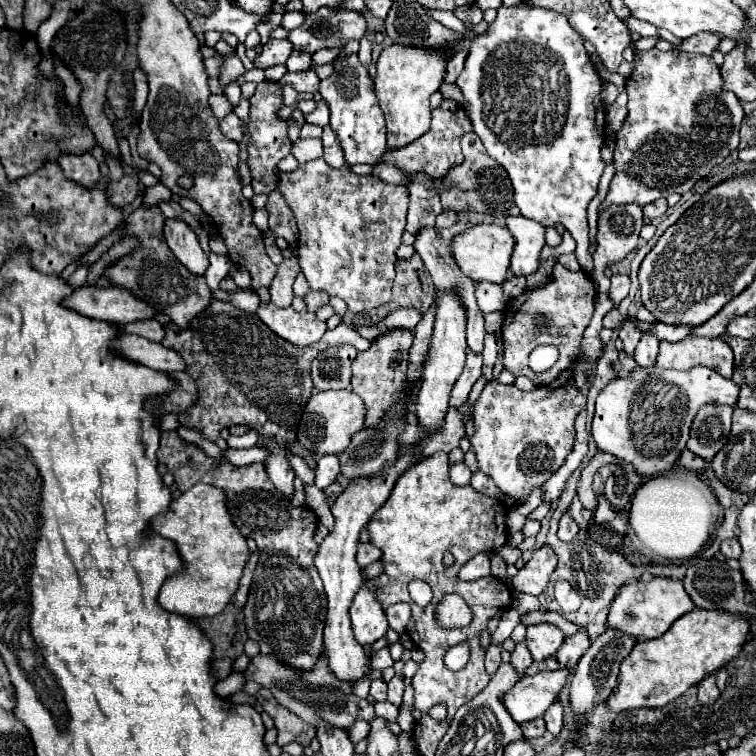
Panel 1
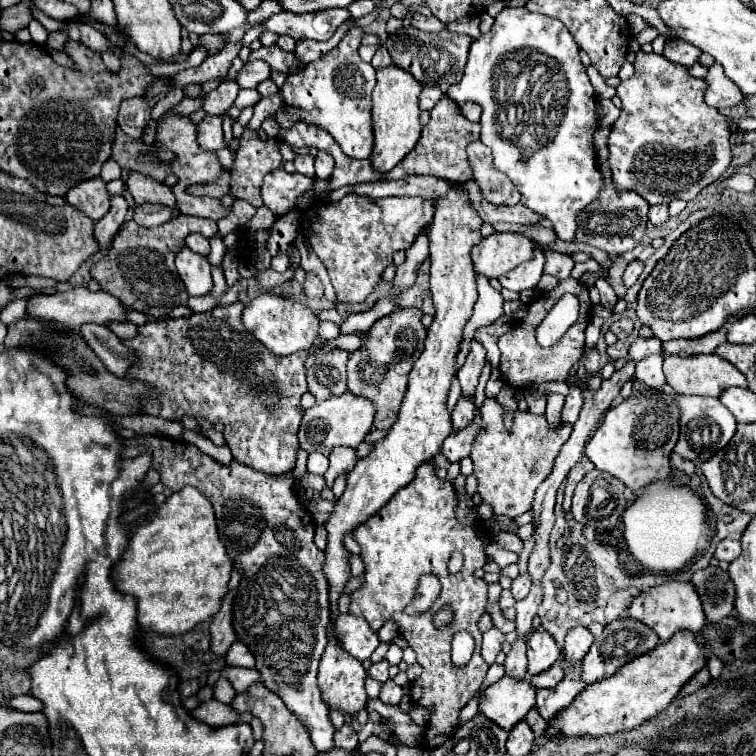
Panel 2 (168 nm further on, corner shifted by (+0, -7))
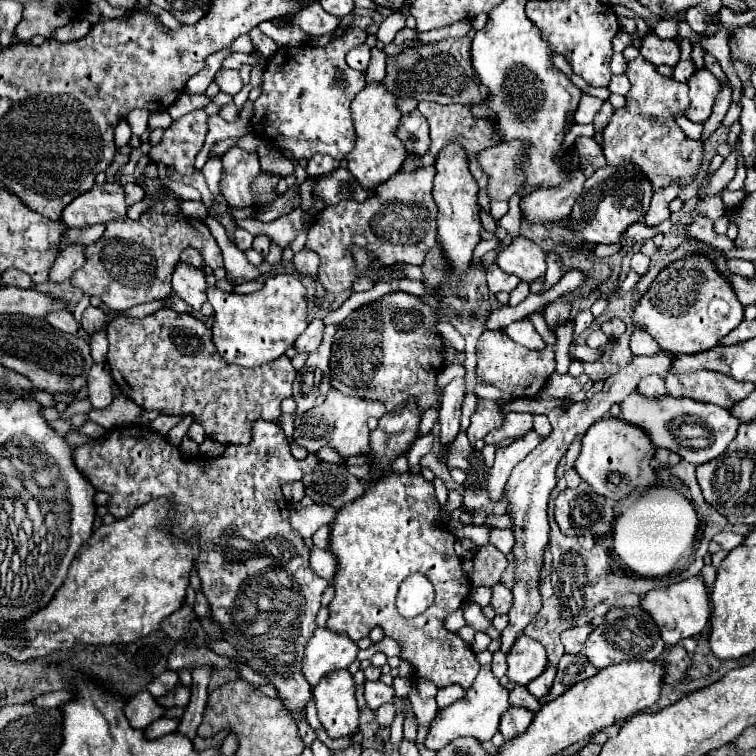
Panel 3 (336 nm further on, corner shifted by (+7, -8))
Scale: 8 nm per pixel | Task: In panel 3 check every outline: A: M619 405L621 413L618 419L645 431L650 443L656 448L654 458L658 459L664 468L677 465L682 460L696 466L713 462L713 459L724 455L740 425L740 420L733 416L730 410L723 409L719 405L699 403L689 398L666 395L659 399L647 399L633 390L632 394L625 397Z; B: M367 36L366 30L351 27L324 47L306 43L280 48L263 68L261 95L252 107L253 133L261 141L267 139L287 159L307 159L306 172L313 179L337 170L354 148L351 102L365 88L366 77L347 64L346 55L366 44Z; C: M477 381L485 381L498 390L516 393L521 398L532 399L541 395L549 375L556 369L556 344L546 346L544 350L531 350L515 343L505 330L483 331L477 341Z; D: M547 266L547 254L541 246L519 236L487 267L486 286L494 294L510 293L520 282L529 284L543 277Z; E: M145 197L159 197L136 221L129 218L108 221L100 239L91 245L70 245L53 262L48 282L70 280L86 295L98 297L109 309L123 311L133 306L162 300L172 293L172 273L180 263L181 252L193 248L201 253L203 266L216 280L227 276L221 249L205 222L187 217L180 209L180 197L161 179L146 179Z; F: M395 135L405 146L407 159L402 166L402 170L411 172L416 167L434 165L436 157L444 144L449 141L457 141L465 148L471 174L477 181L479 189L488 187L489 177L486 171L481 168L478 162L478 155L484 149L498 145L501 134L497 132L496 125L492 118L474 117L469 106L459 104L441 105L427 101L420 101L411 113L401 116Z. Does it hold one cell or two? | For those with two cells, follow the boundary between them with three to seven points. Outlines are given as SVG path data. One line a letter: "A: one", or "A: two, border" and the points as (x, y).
A: two, border (656, 448), (668, 448), (681, 460)
B: two, border (307, 159), (315, 153), (325, 153), (342, 161)
C: one
D: two, border (495, 263), (500, 268), (514, 274), (520, 281)
E: two, border (84, 246), (81, 266), (70, 276), (70, 279)
F: two, border (415, 108), (427, 121), (430, 144), (427, 152), (422, 157), (407, 156)

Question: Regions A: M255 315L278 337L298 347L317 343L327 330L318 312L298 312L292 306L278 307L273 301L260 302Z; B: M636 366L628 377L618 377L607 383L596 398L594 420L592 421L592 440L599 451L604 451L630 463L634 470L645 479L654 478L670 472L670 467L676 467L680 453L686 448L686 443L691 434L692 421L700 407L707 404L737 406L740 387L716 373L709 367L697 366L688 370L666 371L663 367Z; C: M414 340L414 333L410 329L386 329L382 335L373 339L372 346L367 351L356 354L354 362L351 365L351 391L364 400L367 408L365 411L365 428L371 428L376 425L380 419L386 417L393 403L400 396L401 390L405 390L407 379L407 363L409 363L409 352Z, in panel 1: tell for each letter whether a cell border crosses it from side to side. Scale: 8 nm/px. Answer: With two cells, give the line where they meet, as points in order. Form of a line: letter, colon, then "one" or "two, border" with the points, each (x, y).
A: one
B: one
C: one

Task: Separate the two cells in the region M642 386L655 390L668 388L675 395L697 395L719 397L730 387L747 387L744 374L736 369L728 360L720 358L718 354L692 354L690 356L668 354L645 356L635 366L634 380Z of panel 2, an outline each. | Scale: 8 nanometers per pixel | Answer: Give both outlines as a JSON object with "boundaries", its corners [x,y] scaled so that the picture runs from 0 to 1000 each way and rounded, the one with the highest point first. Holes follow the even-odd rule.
{"boundaries":[[[[884,468],[877,470],[877,493],[881,513],[893,522],[922,522],[951,525],[958,516],[966,512],[988,512],[984,495],[974,488],[963,476],[952,474],[950,468],[915,468],[913,471]]],[[[877,470],[853,471],[843,479],[840,484],[839,503],[849,511],[866,516],[878,516],[881,513],[881,503],[877,493]]]]}

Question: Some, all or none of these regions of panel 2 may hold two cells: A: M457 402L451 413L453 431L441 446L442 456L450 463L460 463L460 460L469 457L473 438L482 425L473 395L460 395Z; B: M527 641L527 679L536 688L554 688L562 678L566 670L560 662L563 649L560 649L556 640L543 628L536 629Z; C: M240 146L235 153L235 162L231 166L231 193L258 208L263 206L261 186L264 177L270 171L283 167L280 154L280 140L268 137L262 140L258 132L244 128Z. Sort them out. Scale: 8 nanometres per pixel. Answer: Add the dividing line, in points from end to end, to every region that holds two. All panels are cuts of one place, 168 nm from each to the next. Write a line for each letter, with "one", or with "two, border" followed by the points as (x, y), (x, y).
A: two, border (477, 413), (467, 425), (453, 430)
B: two, border (559, 662), (557, 661), (546, 669), (528, 676)
C: one

